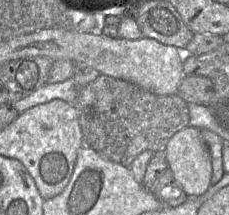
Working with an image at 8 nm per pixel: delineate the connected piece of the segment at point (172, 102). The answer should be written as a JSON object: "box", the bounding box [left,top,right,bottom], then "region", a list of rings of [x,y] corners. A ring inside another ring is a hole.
{"box":[76,74,189,167],"region":[[[100,74],[94,81],[78,89],[76,107],[83,135],[83,145],[94,149],[103,158],[130,167],[143,151],[164,150],[170,138],[189,126],[187,102],[178,94],[156,95],[131,82]]]}

